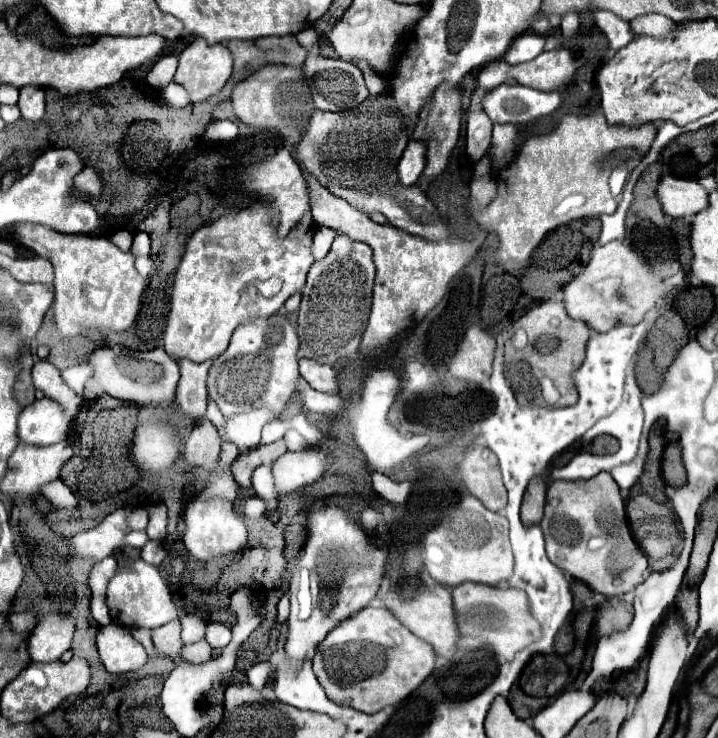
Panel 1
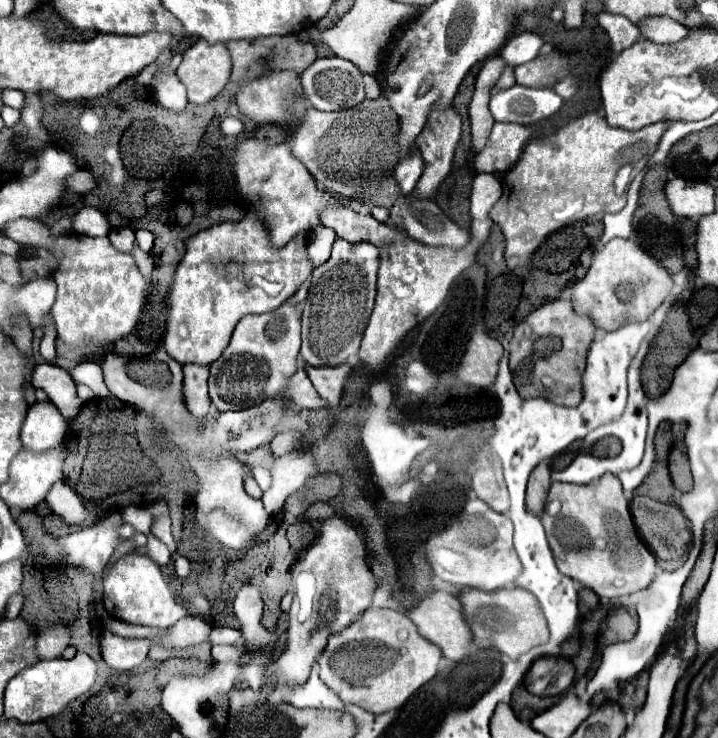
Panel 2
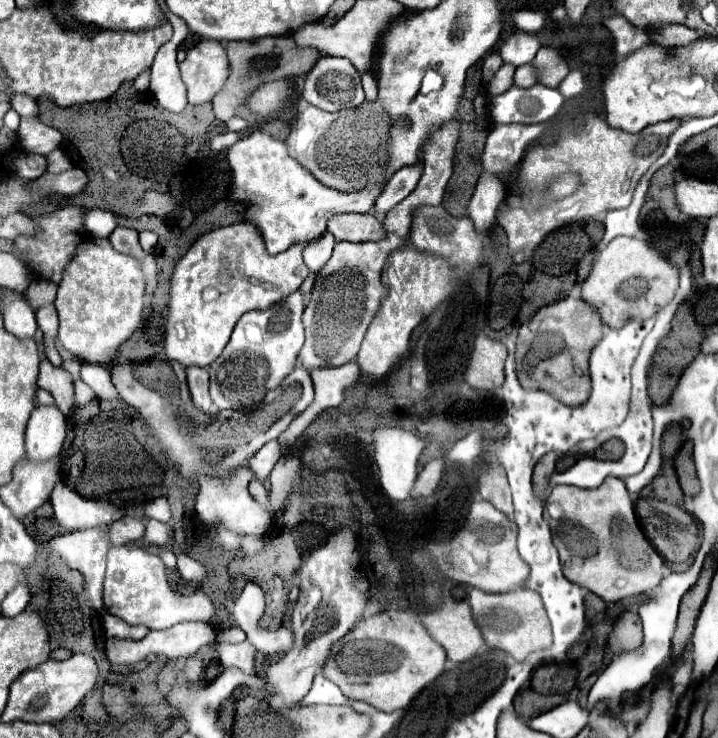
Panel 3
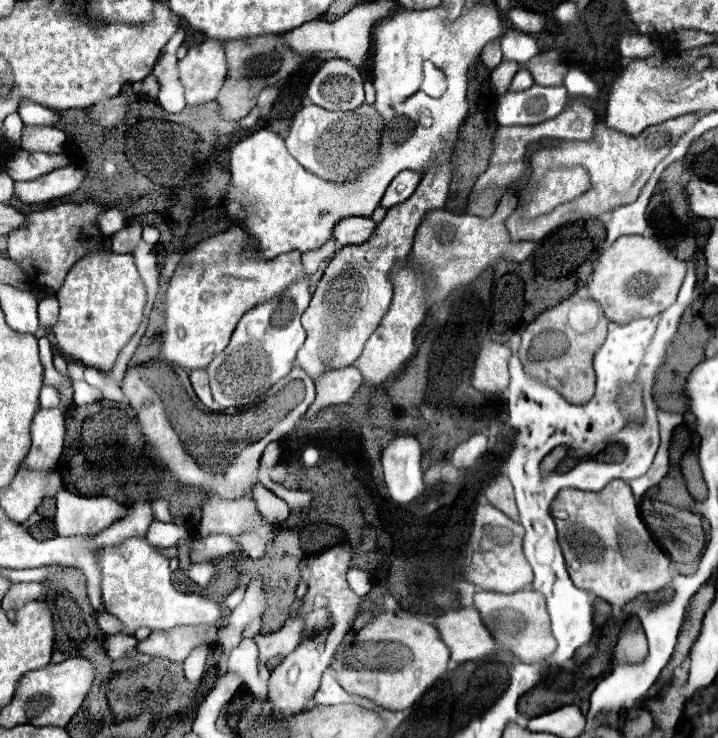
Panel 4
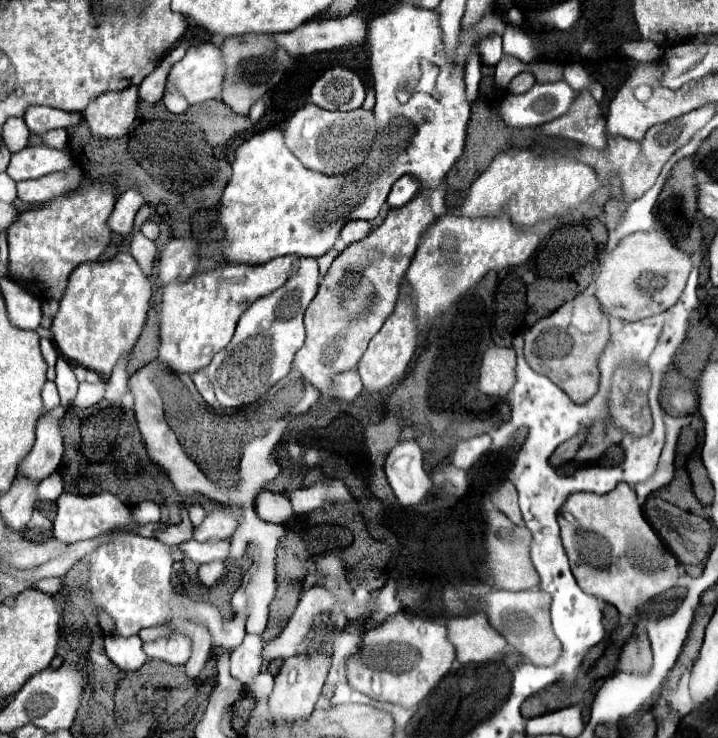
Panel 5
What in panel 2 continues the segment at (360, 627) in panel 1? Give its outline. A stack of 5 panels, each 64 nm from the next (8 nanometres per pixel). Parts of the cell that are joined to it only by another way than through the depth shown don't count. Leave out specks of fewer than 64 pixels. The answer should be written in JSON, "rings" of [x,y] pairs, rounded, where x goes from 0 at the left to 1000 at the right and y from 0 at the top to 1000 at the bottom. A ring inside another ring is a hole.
{"rings":[[[513,824],[476,856],[468,856],[457,864],[454,878],[443,889],[443,905],[446,921],[460,935],[465,935],[479,954],[496,954],[518,967],[532,967],[538,962],[560,957],[588,927],[602,921],[610,911],[613,889],[613,881],[579,856],[577,846],[560,829],[546,824]]]}

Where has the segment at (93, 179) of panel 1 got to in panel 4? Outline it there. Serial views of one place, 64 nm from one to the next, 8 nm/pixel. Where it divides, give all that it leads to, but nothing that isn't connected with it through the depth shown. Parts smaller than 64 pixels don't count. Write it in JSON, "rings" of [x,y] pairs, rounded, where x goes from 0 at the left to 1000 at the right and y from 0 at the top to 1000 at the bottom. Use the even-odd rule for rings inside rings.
{"rings":[[[106,225],[81,228],[42,247],[22,247],[22,266],[36,276],[53,276],[106,260],[117,244],[117,230]]]}

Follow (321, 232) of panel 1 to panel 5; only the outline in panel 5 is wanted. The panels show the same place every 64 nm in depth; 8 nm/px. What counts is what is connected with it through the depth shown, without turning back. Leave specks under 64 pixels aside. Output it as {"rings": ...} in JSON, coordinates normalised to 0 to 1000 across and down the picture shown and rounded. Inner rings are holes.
{"rings":[[[418,350],[415,371],[409,371],[393,390],[357,407],[329,442],[323,463],[306,474],[284,499],[292,512],[301,542],[309,553],[334,553],[365,539],[376,523],[401,509],[409,480],[423,466],[421,428],[443,393],[443,352]]]}

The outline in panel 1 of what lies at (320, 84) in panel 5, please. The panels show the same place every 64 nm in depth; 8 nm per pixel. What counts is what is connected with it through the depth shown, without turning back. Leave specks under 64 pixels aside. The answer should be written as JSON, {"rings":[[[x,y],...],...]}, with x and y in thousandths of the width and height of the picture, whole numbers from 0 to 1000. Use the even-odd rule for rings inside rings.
{"rings":[[[426,38],[421,43],[412,46],[418,62],[429,70],[429,79],[423,84],[423,98],[426,98],[426,108],[435,125],[435,136],[440,141],[443,149],[451,152],[476,152],[485,146],[496,146],[507,133],[513,133],[513,119],[507,114],[504,98],[490,87],[490,84],[479,84],[479,81],[465,81],[465,79],[451,79],[446,73],[446,51],[440,46],[437,38]]]}

